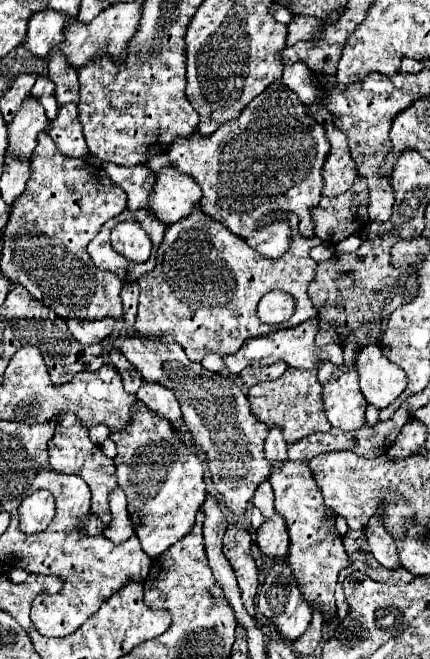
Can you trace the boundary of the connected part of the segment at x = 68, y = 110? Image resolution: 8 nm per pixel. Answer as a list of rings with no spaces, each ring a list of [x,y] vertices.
[[[67,103],[67,105],[59,107],[59,115],[57,115],[55,123],[49,125],[47,133],[51,135],[51,139],[55,141],[55,145],[59,147],[59,151],[63,155],[87,159],[89,151],[87,151],[87,145],[83,139],[81,123],[77,119],[77,105],[75,103]]]

